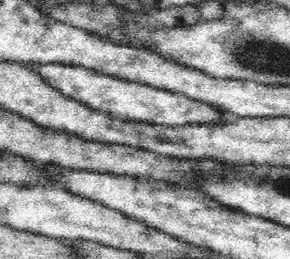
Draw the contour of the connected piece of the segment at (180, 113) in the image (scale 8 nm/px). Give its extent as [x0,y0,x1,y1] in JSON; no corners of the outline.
[31,64,228,128]

